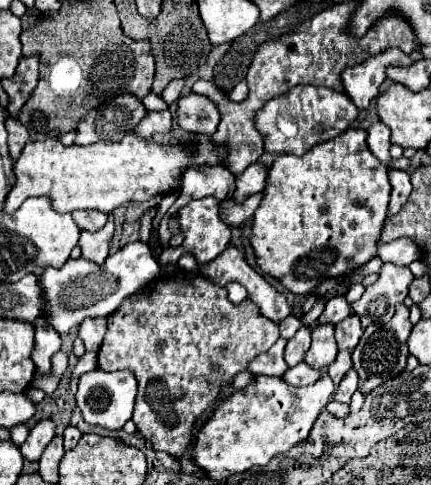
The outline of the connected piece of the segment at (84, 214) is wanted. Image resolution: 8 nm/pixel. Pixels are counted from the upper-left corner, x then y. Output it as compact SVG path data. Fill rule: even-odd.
M75 210L72 216L75 223L85 231L99 231L107 223L107 213L96 210Z

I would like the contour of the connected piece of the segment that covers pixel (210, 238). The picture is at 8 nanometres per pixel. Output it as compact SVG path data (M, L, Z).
M205 197L205 199L199 199L199 201L191 201L183 209L179 209L177 221L179 221L179 229L185 235L185 241L183 241L181 247L171 247L171 254L160 255L161 267L167 264L176 264L179 258L187 253L193 253L197 257L199 265L207 265L225 251L225 247L231 241L231 229L229 229L229 225L225 225L219 219L219 205L221 205L221 201L217 201L215 197Z

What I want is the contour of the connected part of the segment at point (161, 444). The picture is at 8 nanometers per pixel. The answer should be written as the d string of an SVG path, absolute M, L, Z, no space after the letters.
M177 269L173 275L161 275L153 285L145 285L137 301L125 299L109 317L107 333L97 355L97 365L103 371L129 369L139 385L139 395L133 411L137 431L149 439L155 451L181 457L193 443L195 421L209 411L221 399L221 389L229 385L235 373L245 371L247 363L265 353L279 339L279 327L265 315L261 315L255 301L245 299L241 305L233 305L227 299L227 289L213 283L201 273L189 273Z

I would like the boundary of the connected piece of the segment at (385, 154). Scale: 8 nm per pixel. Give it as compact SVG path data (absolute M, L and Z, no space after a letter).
M377 121L367 129L367 145L377 159L381 159L383 163L389 163L391 141L389 141L389 127L385 123Z

